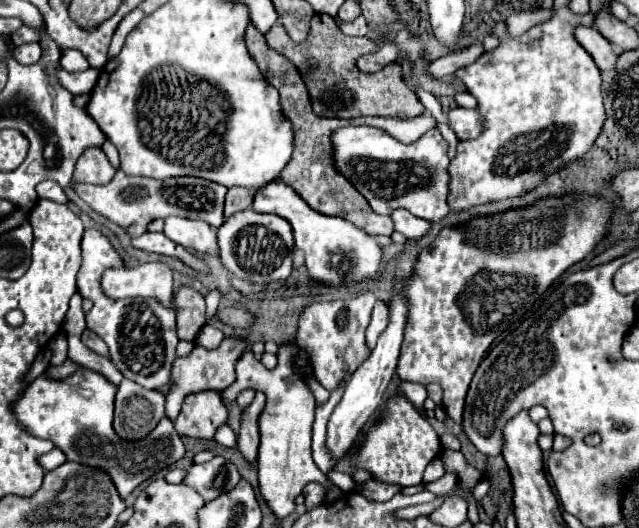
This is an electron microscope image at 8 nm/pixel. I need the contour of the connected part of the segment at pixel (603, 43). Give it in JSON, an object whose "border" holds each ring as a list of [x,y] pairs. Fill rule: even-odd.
{"border":[[[585,25],[575,27],[575,39],[593,57],[599,69],[615,67],[617,53],[613,53],[611,43],[595,27],[585,27]]]}

